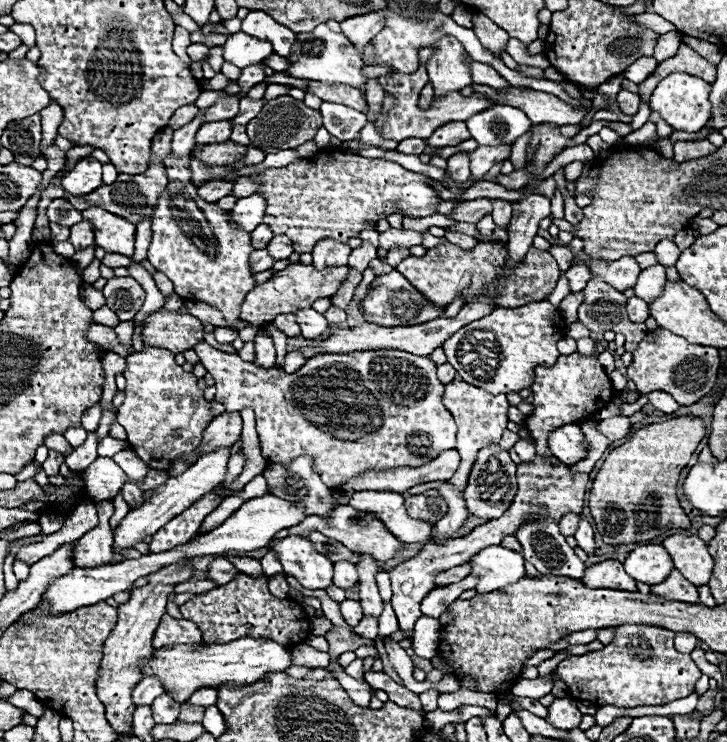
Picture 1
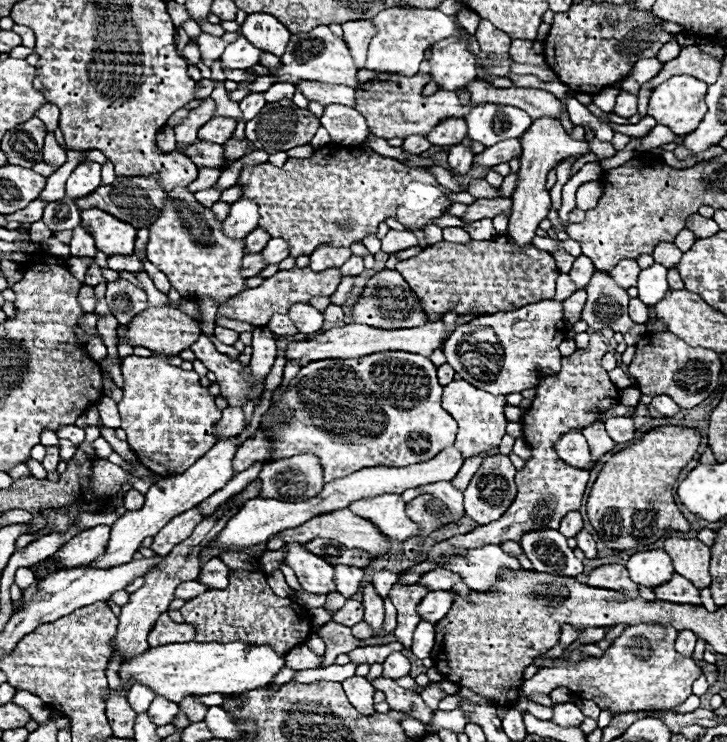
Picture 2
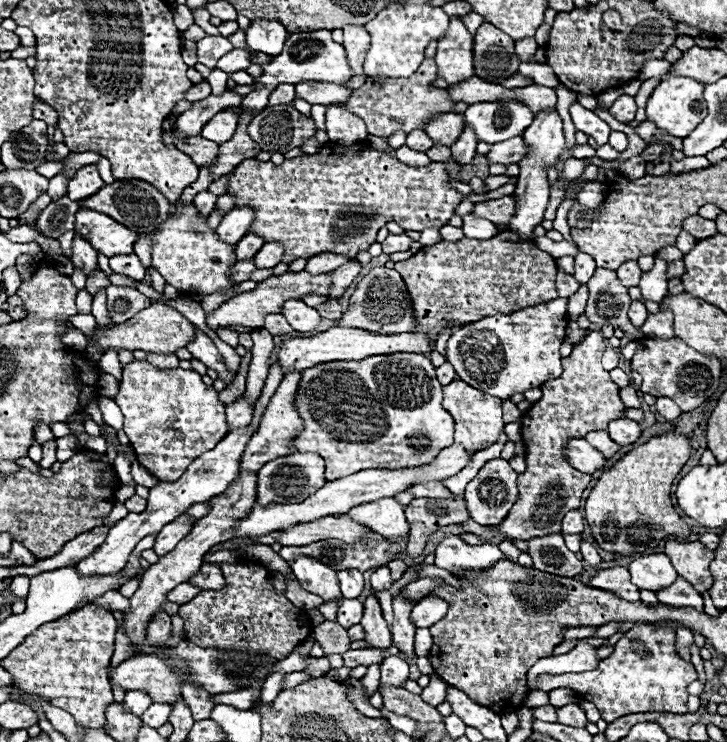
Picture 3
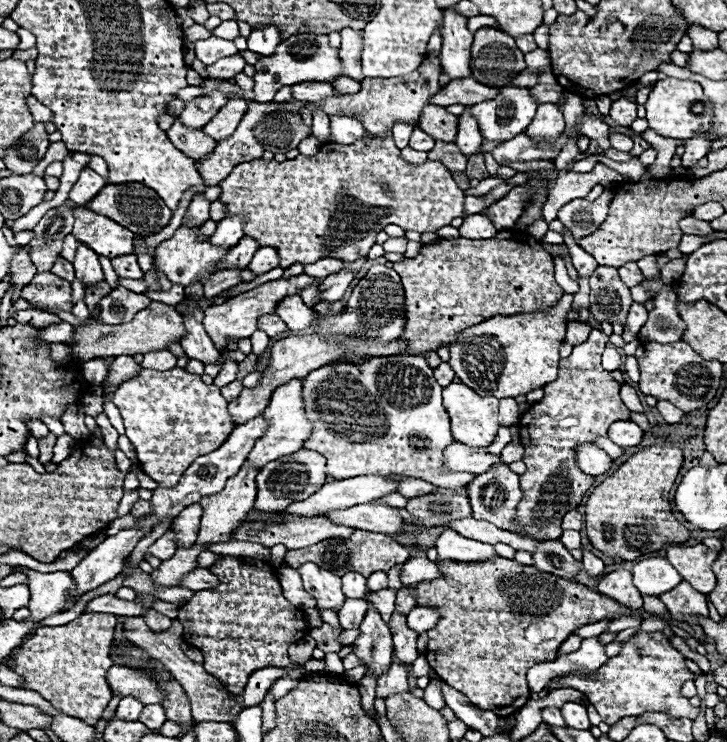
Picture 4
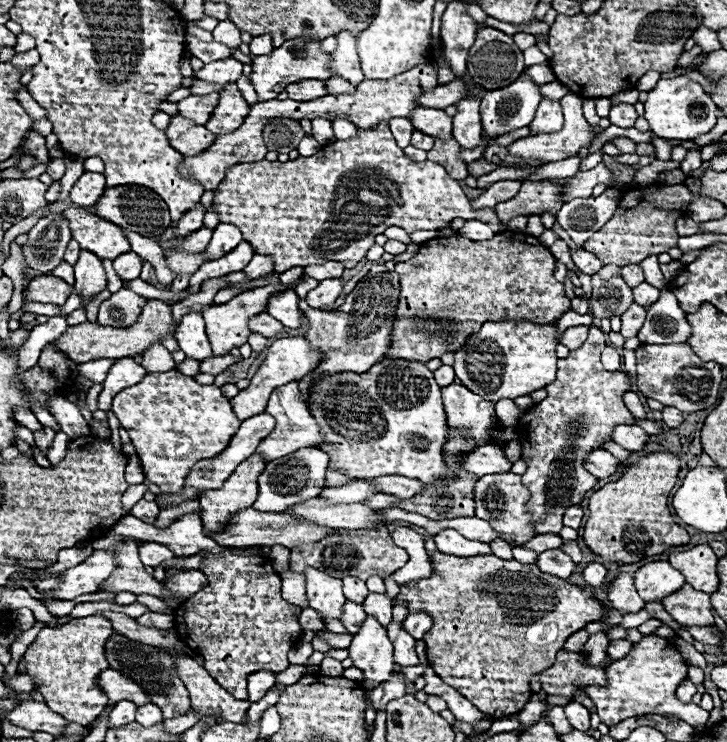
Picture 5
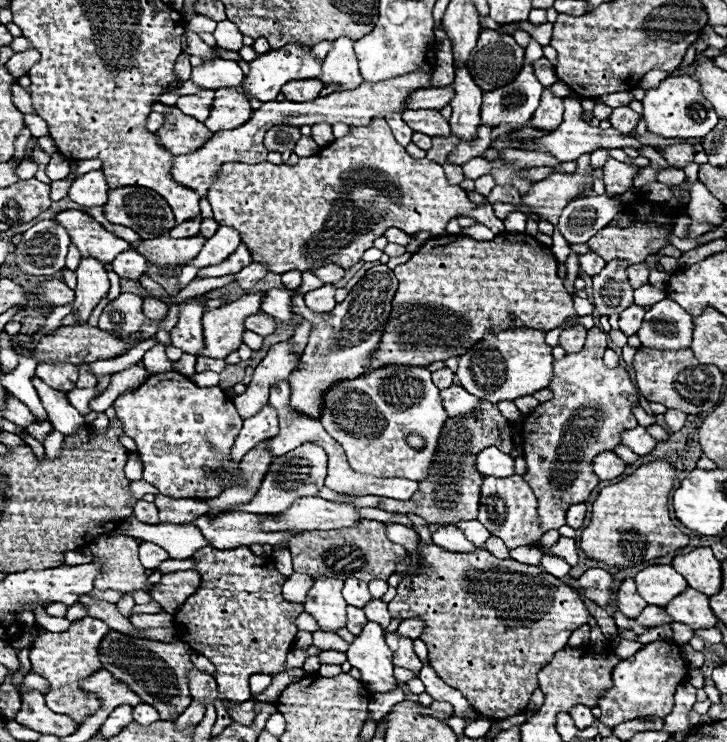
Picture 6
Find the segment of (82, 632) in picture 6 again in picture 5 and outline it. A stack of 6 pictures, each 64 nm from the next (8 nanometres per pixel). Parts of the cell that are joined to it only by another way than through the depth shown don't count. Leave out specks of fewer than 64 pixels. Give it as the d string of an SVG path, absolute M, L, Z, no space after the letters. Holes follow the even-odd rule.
M104 616L74 618L58 628L42 628L24 654L26 674L34 680L34 688L42 692L44 702L66 720L92 724L108 706L108 696L98 688L100 674L108 668L104 646L114 634L112 622Z

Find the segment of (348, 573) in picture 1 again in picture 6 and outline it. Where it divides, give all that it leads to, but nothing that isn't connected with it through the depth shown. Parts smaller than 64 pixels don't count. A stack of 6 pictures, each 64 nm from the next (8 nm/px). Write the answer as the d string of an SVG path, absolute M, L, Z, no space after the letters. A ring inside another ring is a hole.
M346 578L344 580L344 600L352 606L364 606L364 602L368 602L370 592L368 592L368 584L358 580L358 578Z

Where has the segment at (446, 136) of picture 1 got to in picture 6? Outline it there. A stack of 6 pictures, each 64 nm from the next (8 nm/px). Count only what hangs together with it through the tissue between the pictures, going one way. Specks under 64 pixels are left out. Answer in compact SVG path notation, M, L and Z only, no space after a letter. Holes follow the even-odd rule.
M406 110L402 118L414 132L428 136L450 136L450 124L440 110Z

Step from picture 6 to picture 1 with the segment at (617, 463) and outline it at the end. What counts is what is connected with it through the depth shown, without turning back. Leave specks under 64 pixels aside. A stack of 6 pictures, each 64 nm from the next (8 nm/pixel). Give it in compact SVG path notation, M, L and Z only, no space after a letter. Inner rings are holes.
M566 424L566 426L556 428L548 436L548 448L560 462L576 464L578 460L584 458L584 450L580 450L582 438L584 438L584 434L578 424ZM576 452L578 452L578 456L576 456Z

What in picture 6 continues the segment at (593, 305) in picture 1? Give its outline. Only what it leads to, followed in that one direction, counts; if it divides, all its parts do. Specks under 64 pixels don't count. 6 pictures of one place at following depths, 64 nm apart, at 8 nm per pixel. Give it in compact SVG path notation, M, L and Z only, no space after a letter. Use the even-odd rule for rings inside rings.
M608 262L600 274L592 276L594 308L600 316L620 314L634 304L632 286L628 286L628 278L624 274L626 268L628 262Z

